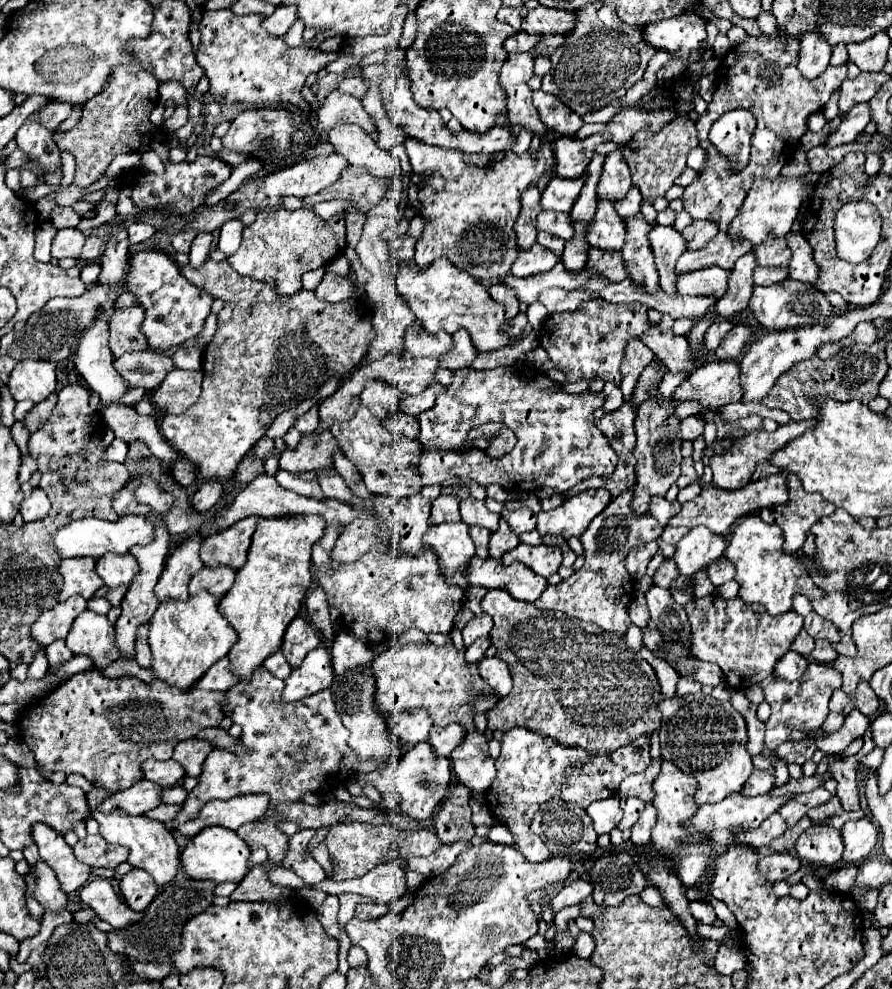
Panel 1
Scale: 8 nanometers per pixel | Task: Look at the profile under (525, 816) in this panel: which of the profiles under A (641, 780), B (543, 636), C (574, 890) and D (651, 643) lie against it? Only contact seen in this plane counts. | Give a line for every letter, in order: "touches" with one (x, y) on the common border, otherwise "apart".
A: touches (632, 774)
B: touches (577, 747)
C: apart
D: apart

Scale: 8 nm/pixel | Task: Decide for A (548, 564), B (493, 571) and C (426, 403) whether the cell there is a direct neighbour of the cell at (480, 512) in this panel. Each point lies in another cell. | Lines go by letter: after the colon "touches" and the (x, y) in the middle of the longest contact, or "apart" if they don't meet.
A: apart
B: apart
C: apart

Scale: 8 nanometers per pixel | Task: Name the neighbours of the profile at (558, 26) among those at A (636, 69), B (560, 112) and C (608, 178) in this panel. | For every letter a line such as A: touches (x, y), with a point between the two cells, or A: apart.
A: touches (574, 23)
B: apart
C: apart

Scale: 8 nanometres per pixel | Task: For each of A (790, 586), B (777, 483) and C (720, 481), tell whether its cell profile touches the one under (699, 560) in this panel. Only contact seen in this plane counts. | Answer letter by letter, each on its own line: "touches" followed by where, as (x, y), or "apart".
A: touches (726, 547)
B: touches (709, 529)
C: apart

